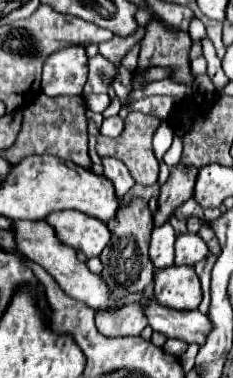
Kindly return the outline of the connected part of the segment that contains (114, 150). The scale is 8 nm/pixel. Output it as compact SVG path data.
M132 112L126 118L126 126L124 132L118 138L106 138L106 136L98 136L98 154L102 158L106 156L114 156L118 160L122 160L126 164L126 168L130 170L130 176L134 178L136 184L144 184L144 186L152 186L158 180L158 160L152 152L152 136L158 128L160 120L156 116L146 116L140 112Z

